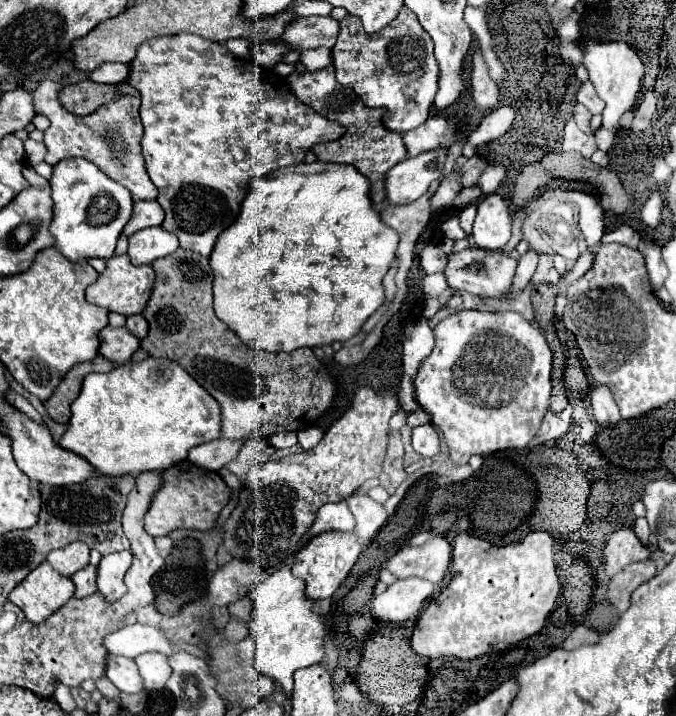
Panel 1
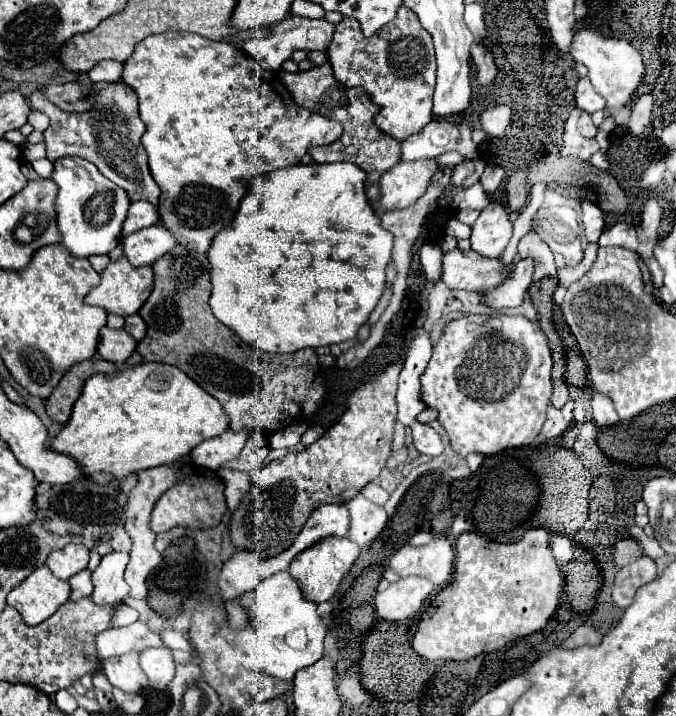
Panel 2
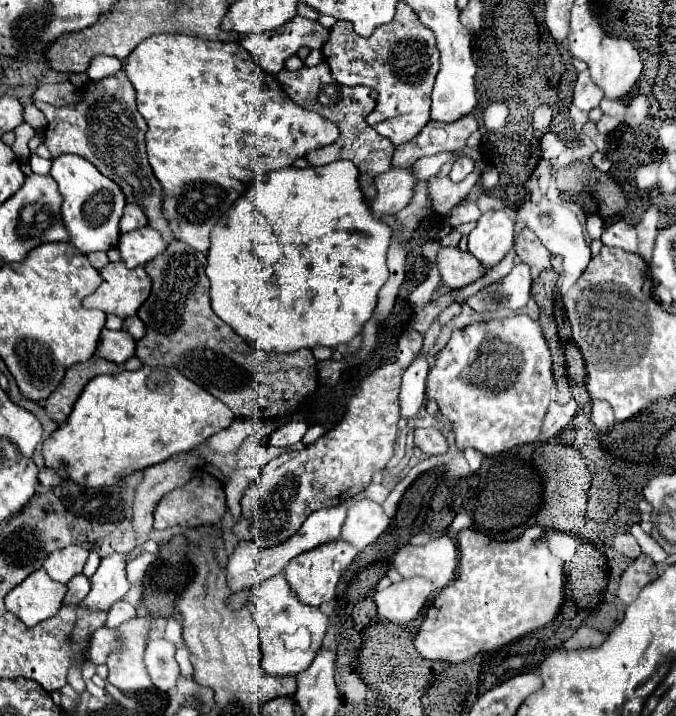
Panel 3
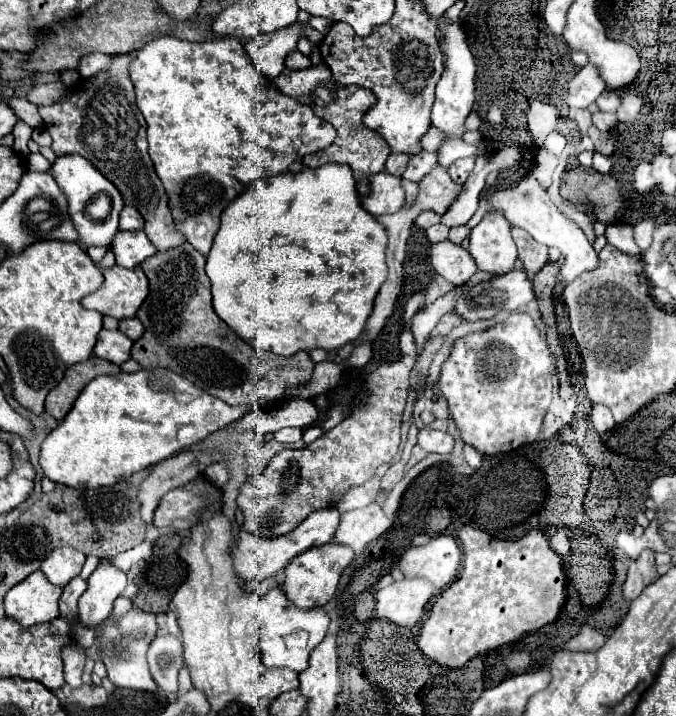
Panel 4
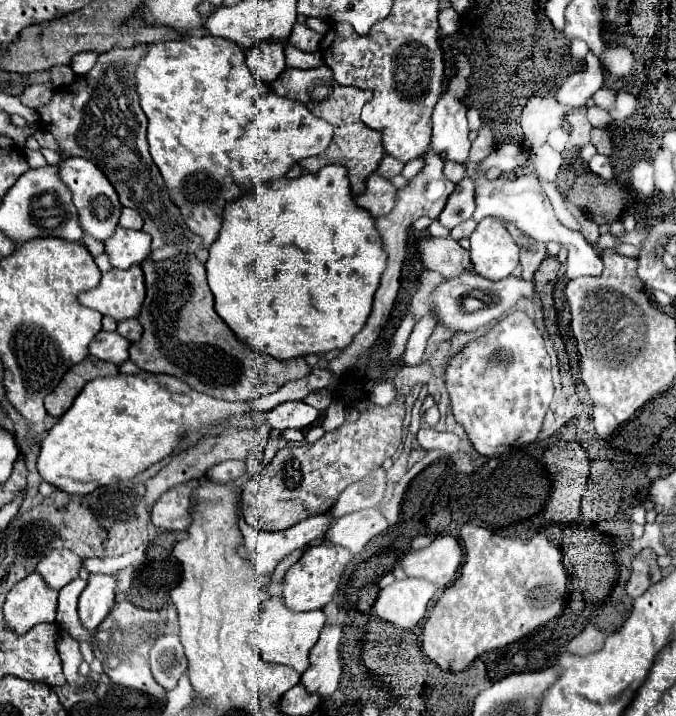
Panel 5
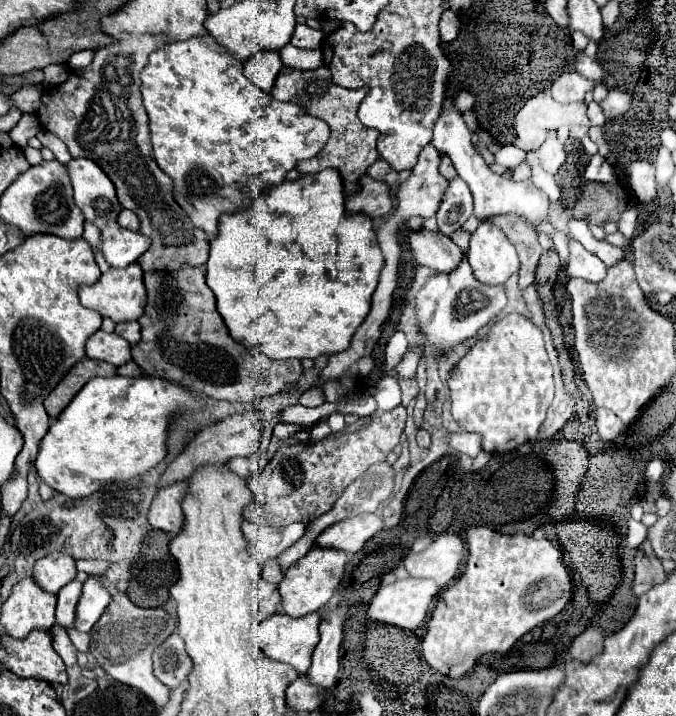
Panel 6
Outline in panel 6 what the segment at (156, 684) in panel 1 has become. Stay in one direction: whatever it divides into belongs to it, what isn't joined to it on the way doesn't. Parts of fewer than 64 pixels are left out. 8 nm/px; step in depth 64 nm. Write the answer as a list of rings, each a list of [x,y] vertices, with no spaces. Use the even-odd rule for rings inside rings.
[[[172,634],[166,642],[162,642],[154,650],[152,660],[154,660],[156,678],[170,688],[182,686],[192,670],[192,660],[188,658],[184,650],[184,642],[178,634]]]

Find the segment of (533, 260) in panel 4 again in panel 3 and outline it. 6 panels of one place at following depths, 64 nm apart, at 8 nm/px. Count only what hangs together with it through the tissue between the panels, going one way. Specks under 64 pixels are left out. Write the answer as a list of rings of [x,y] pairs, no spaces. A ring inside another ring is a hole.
[[[518,232],[516,234],[516,254],[524,264],[530,266],[532,278],[538,278],[538,274],[546,268],[550,268],[550,252],[548,248],[530,232]]]

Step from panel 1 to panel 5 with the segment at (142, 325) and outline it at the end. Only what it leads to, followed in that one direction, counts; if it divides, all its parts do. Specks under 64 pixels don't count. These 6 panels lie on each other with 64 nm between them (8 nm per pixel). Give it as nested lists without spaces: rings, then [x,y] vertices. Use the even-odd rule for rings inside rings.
[[[136,318],[134,320],[122,320],[122,322],[118,322],[116,332],[122,334],[124,338],[128,338],[130,342],[138,342],[138,338],[142,336],[142,326]]]

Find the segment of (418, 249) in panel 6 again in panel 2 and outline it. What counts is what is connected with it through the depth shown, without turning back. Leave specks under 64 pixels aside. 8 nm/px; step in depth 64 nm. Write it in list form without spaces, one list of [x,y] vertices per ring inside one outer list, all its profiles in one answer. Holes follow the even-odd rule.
[[[454,248],[442,256],[442,282],[452,290],[460,288],[482,294],[502,284],[510,272],[512,266],[504,268],[502,260],[482,258],[474,250],[462,252]]]

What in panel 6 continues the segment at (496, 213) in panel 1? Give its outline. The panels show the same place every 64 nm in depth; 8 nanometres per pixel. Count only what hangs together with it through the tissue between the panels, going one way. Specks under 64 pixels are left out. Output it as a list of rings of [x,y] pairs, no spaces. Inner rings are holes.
[[[482,222],[472,234],[466,260],[476,280],[488,286],[502,286],[520,268],[516,250],[506,234],[488,222]]]

